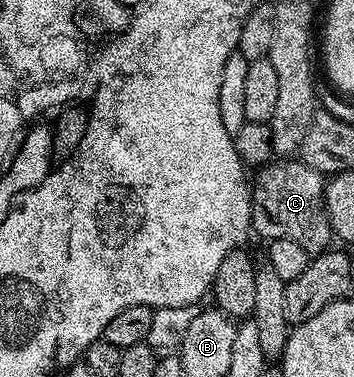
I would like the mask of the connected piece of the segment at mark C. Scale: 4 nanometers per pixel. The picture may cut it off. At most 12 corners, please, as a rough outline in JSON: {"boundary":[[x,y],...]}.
{"boundary":[[299,158],[258,169],[251,227],[306,252],[333,240],[324,173]]}

